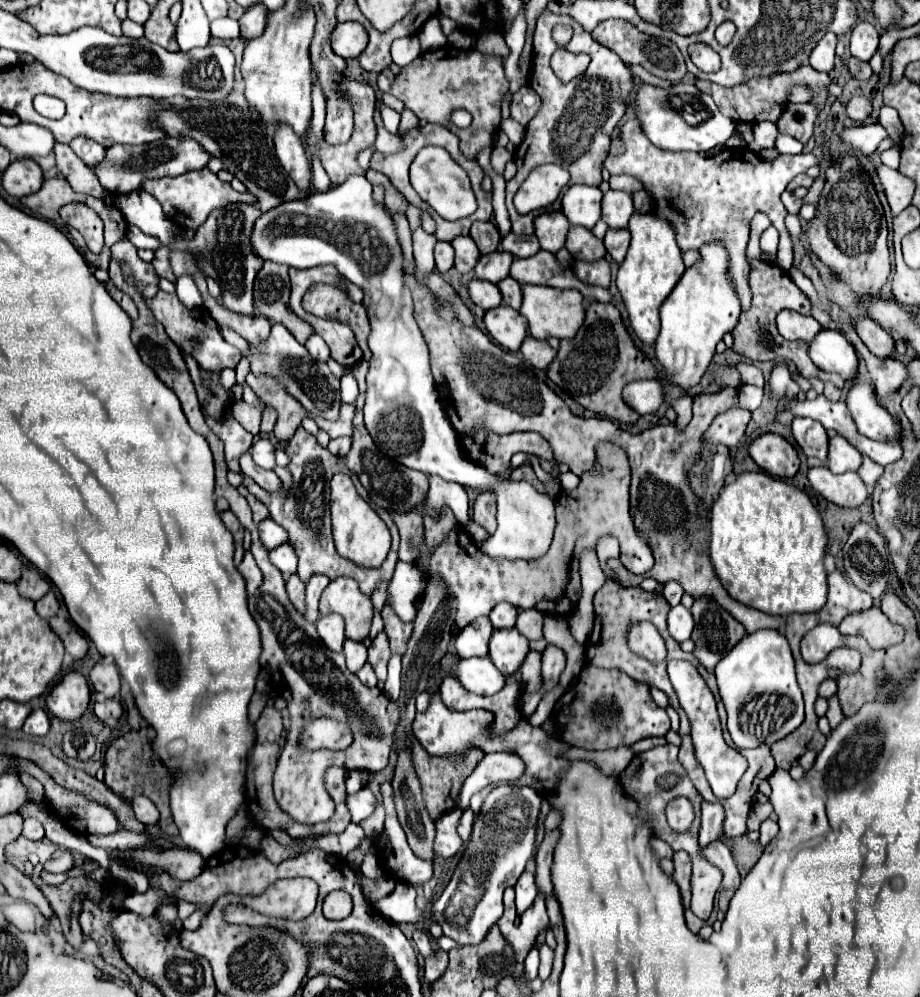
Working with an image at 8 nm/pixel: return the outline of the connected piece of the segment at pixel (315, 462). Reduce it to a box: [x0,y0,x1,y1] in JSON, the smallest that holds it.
[242,426,400,596]

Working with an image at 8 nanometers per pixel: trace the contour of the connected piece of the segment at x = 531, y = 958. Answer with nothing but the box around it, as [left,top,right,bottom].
[524,948,538,980]

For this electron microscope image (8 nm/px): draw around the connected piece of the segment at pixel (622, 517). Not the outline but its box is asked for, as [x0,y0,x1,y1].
[424,444,654,628]

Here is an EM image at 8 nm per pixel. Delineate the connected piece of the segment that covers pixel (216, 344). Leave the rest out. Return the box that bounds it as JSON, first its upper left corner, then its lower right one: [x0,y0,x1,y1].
[148,290,242,370]

